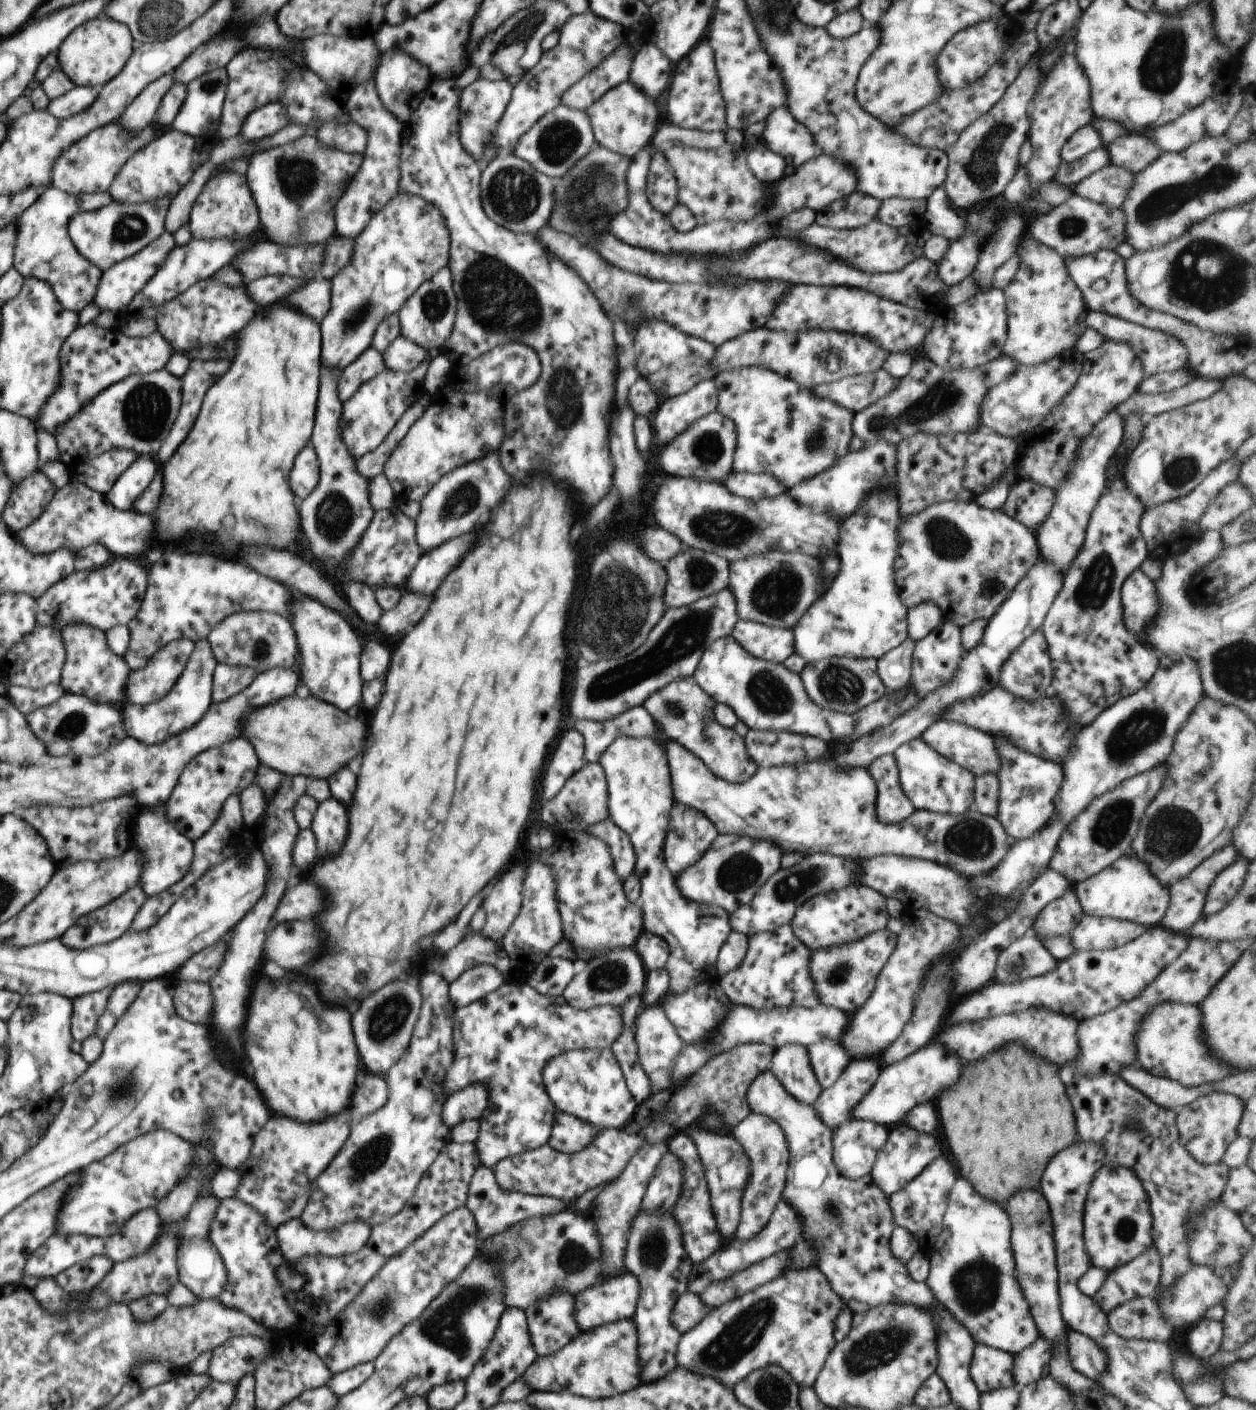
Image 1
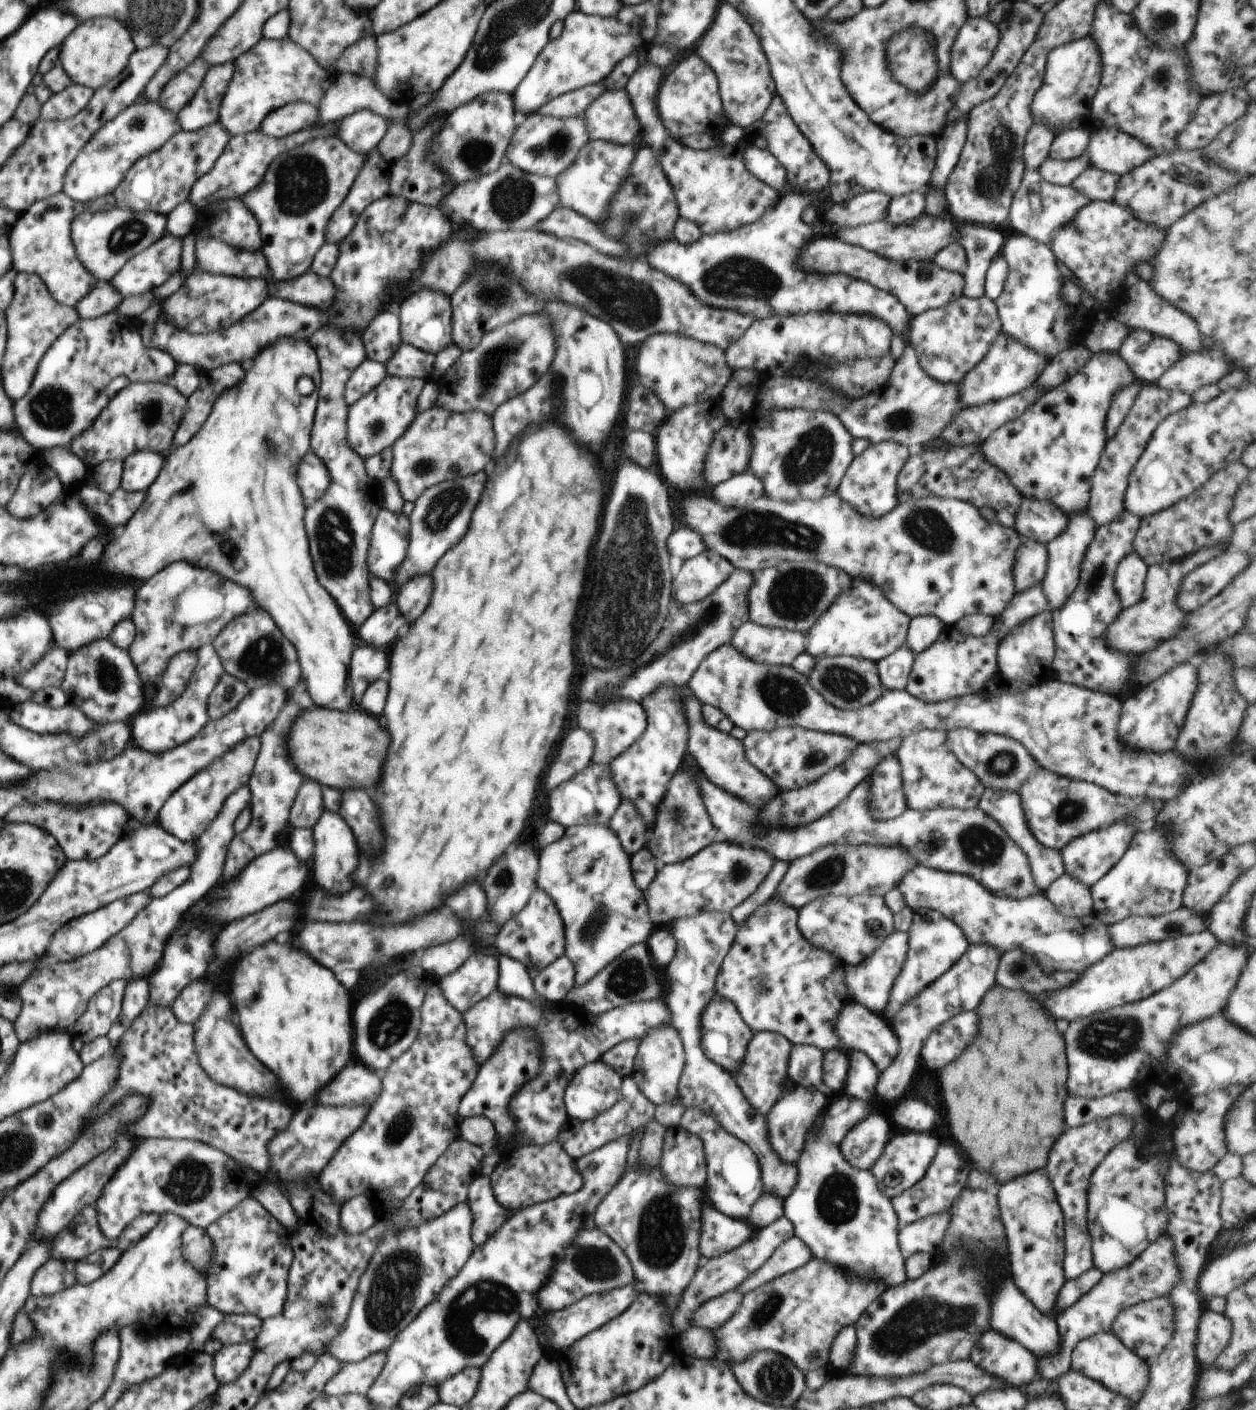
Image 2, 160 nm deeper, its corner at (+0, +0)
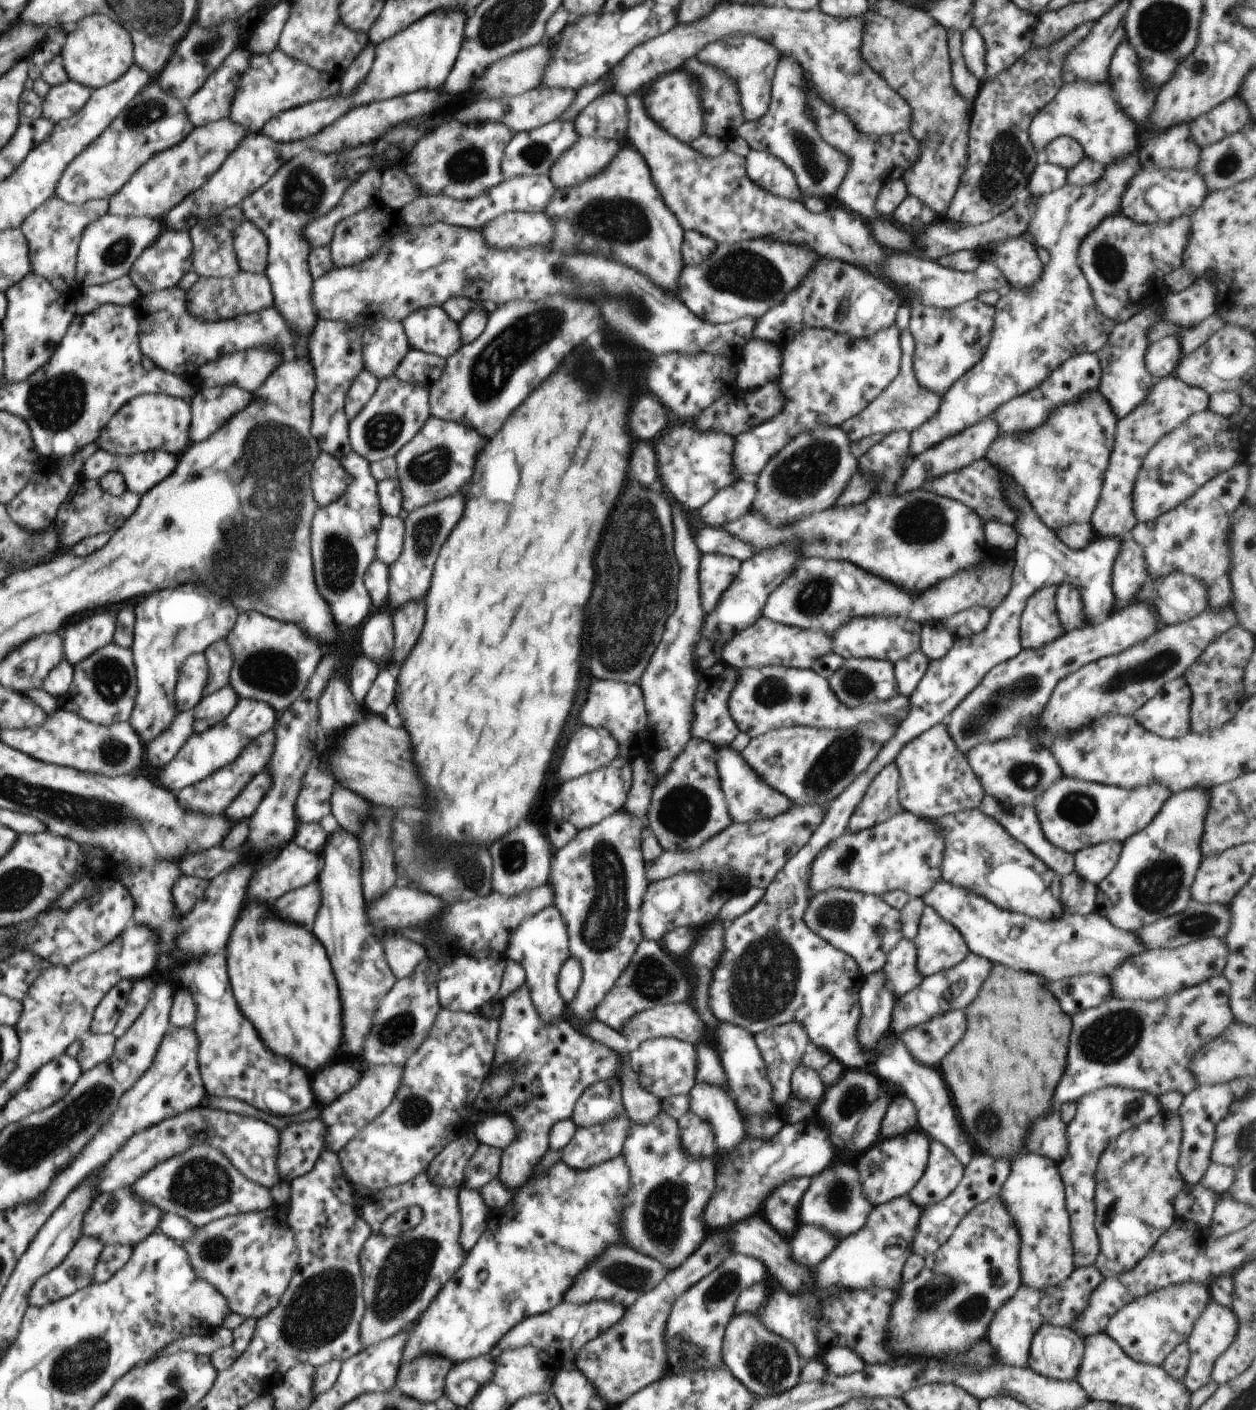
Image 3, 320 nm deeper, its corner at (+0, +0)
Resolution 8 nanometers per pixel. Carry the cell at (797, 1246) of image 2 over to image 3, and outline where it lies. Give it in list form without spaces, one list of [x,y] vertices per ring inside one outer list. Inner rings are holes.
[[[804,1224],[790,1240],[792,1256],[802,1266],[816,1266],[826,1258],[836,1246],[838,1236],[814,1224]]]

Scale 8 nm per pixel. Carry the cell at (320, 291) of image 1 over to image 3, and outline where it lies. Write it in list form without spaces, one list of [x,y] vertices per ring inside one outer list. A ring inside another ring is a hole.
[[[170,287],[153,293],[140,294],[133,302],[132,308],[138,317],[138,338],[139,347],[143,356],[150,358],[155,366],[175,374],[181,378],[186,378],[189,373],[195,373],[204,363],[212,363],[222,355],[244,351],[244,346],[262,346],[262,344],[276,344],[286,360],[294,360],[294,334],[290,332],[288,324],[284,322],[284,317],[274,310],[274,306],[261,310],[259,313],[243,314],[234,318],[209,321],[200,319],[189,313],[186,309],[185,296],[187,292],[180,287]]]

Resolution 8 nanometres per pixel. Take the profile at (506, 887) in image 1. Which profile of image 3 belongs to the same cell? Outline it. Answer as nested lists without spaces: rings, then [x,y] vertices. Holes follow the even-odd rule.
[[[520,824],[518,828],[510,830],[510,834],[502,836],[498,842],[490,846],[494,860],[491,882],[494,892],[504,896],[517,895],[546,884],[550,876],[554,851],[545,830],[540,832],[532,824]]]

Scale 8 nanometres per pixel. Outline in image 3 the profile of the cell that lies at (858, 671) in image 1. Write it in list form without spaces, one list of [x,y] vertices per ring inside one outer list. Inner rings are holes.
[[[847,658],[828,680],[834,694],[849,707],[883,703],[899,695],[894,665],[880,659]]]

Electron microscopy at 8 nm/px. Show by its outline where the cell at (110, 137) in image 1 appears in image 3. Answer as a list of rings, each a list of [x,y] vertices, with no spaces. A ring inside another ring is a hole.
[[[156,79],[126,105],[120,114],[66,168],[55,195],[75,205],[113,197],[130,177],[154,155],[182,142],[195,127],[187,115],[186,102],[161,89]]]

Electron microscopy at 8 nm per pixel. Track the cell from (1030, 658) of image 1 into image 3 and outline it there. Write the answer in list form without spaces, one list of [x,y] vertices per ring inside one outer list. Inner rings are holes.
[[[1058,584],[1036,589],[1028,597],[1020,620],[1020,646],[1037,649],[1057,639],[1064,630],[1056,614]]]

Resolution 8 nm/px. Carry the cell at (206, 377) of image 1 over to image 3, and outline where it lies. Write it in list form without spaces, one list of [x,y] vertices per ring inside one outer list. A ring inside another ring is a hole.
[[[205,383],[198,387],[191,400],[190,443],[210,438],[234,414],[242,412],[252,397],[253,394],[240,390],[239,386],[216,387]]]

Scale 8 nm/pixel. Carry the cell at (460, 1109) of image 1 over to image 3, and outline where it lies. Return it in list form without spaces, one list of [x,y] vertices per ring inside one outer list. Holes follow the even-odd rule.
[[[526,984],[501,1001],[492,1071],[501,1069],[502,1065],[512,1067],[517,1072],[517,1084],[502,1097],[494,1114],[508,1115],[519,1132],[515,1133],[515,1141],[503,1149],[497,1178],[508,1189],[516,1191],[533,1176],[533,1171],[549,1150],[550,1128],[558,1121],[571,1118],[576,1101],[592,1083],[616,1076],[618,1061],[623,1057],[606,1045],[580,1034],[568,1020],[558,1021],[549,1027],[544,1025]]]

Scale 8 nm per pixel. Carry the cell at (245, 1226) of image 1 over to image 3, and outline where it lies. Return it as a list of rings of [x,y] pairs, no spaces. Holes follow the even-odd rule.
[[[276,1206],[270,1207],[264,1213],[228,1215],[206,1226],[195,1227],[193,1238],[190,1237],[180,1245],[186,1251],[190,1266],[198,1278],[205,1280],[222,1293],[229,1302],[231,1312],[255,1319],[266,1316],[280,1302],[282,1295],[289,1287],[299,1257],[297,1242],[290,1228],[288,1215],[278,1210]]]

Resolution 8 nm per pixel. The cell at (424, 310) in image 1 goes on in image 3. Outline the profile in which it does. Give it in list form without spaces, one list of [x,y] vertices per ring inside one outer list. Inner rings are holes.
[[[440,305],[419,308],[401,323],[412,349],[447,359],[463,345],[459,323]]]

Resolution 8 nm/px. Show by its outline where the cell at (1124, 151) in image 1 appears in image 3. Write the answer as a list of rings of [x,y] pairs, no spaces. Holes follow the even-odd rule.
[[[1108,79],[1097,83],[1075,80],[1064,84],[1053,101],[1033,118],[1029,135],[1041,156],[1049,142],[1061,136],[1070,136],[1083,146],[1086,157],[1108,166],[1137,150],[1138,130],[1137,122],[1118,104]]]

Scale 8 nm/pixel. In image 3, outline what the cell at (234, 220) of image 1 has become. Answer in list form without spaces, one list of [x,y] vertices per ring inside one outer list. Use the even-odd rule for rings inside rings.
[[[250,221],[240,224],[232,236],[240,270],[264,273],[267,267],[269,244],[265,234]]]

